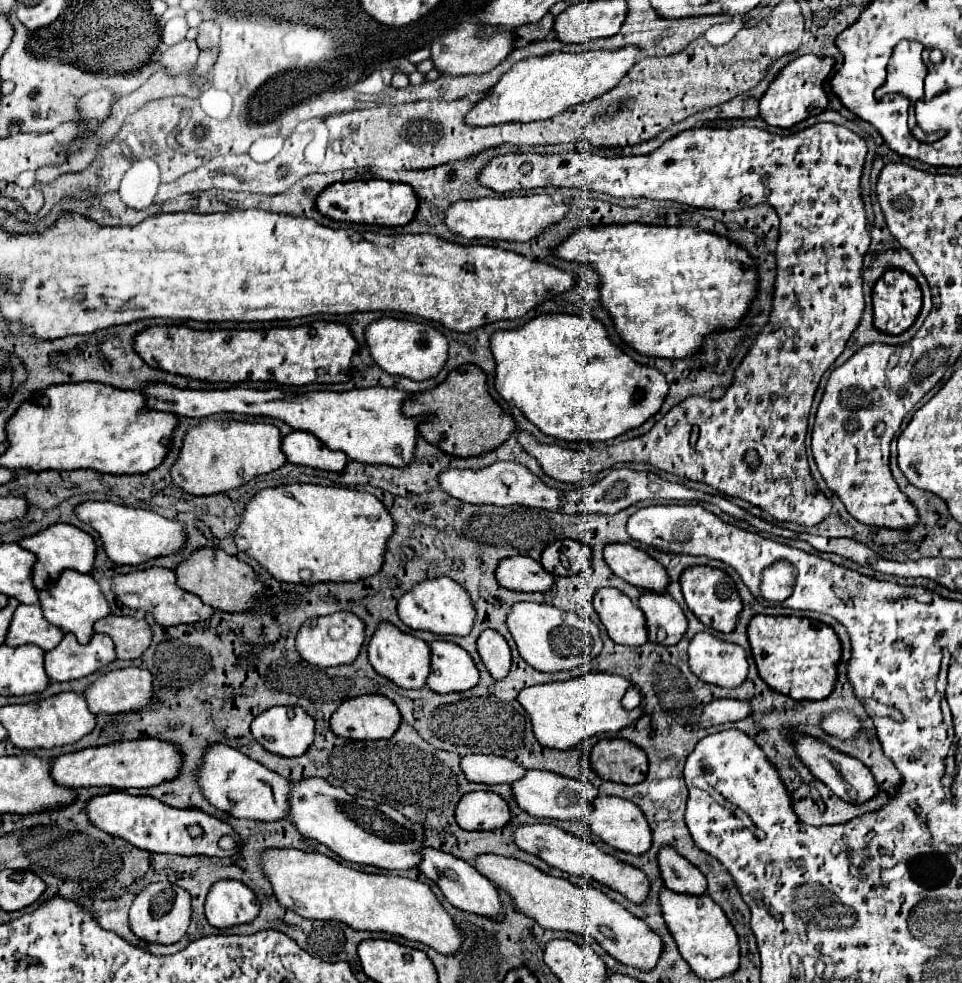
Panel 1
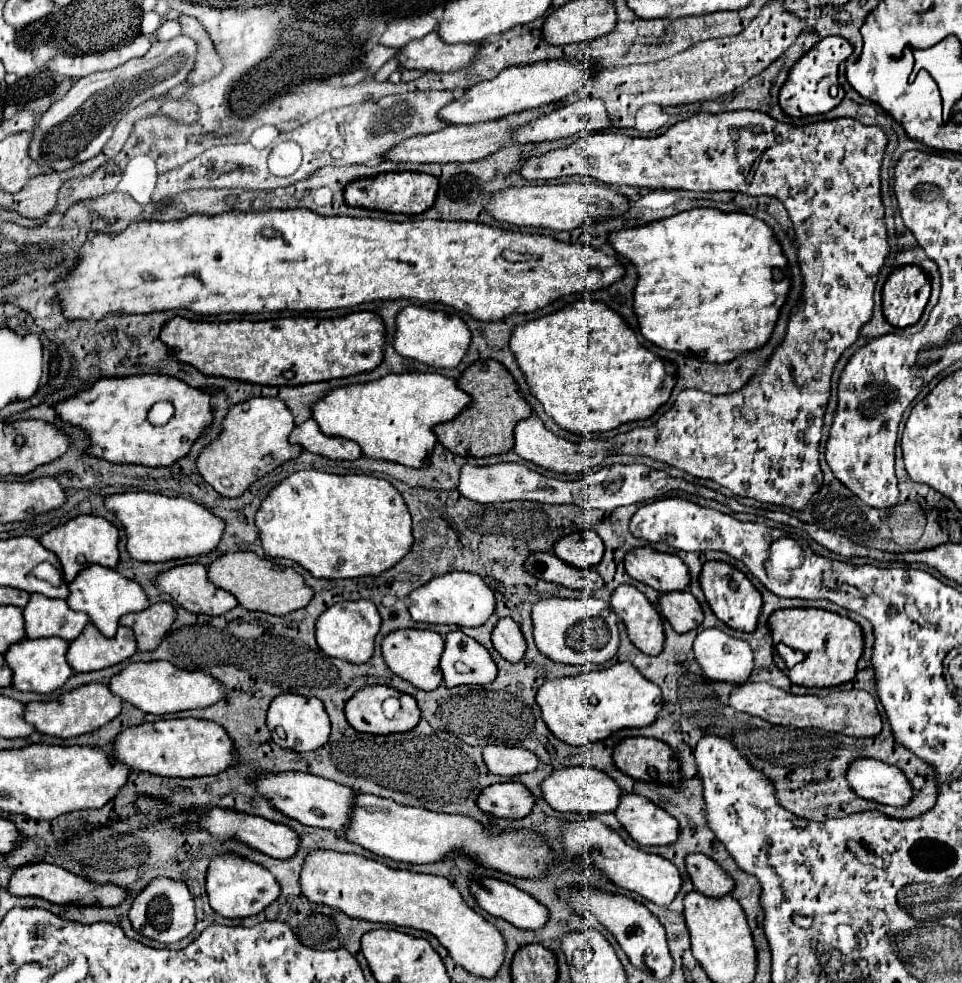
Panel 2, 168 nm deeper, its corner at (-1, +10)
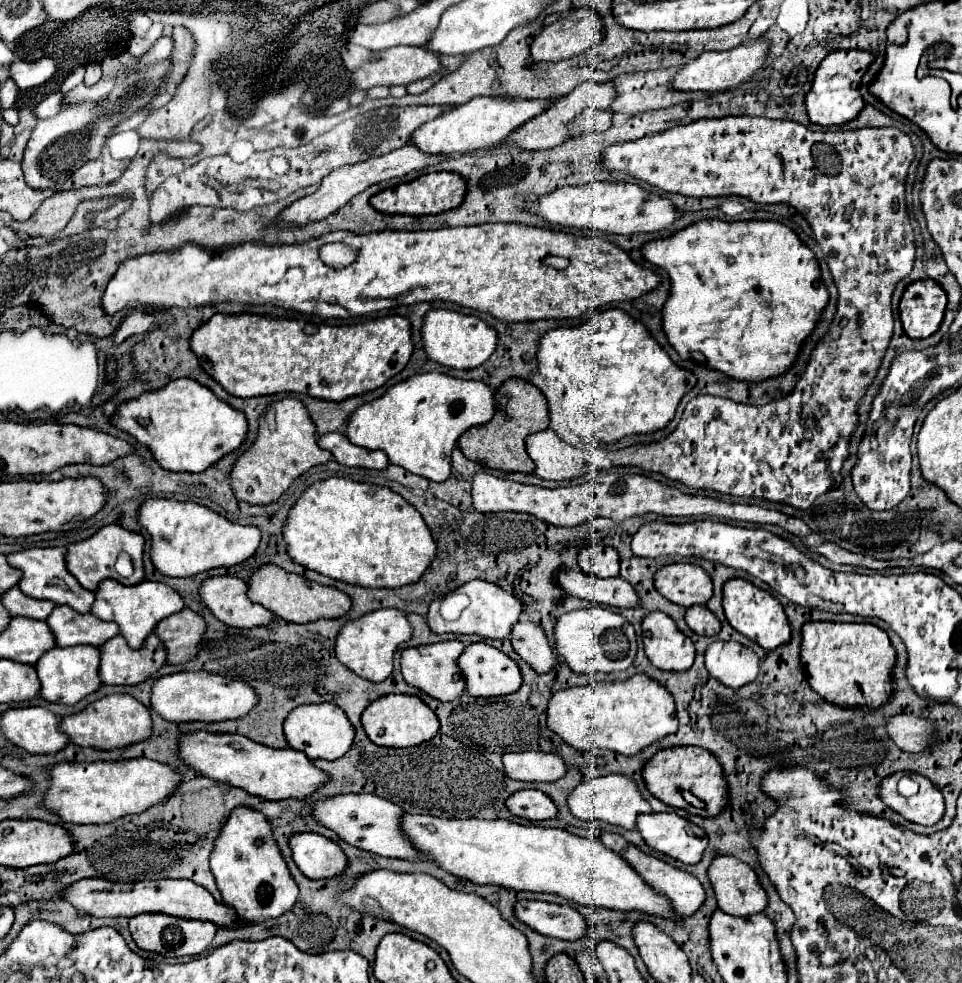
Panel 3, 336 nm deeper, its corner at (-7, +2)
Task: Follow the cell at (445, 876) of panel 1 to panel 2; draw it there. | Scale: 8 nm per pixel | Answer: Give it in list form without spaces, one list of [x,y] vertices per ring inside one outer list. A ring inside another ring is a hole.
[[[484,879],[484,887],[474,883],[472,895],[490,915],[502,917],[520,929],[536,931],[550,919],[550,911],[540,901],[506,881]]]

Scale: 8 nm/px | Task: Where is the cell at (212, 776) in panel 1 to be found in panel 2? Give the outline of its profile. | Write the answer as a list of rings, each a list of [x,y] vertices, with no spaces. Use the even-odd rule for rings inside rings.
[[[310,773],[262,775],[258,779],[258,789],[286,817],[296,819],[310,827],[328,829],[328,831],[344,831],[346,829],[346,825],[350,823],[350,811],[354,807],[354,799],[356,799],[356,791],[350,791],[350,787],[338,785],[336,781],[322,779],[322,777],[316,777]]]

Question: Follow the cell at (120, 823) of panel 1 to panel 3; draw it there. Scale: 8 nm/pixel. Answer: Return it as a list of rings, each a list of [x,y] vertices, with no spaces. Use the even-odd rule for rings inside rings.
[[[294,833],[288,839],[296,867],[308,879],[328,879],[346,867],[342,849],[330,839],[316,833]]]

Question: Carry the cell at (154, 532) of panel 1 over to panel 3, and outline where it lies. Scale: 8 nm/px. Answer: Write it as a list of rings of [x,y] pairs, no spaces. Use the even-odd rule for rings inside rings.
[[[146,499],[138,509],[138,523],[150,533],[152,565],[168,577],[190,577],[214,567],[232,567],[254,555],[260,543],[256,527],[244,527],[192,501]]]

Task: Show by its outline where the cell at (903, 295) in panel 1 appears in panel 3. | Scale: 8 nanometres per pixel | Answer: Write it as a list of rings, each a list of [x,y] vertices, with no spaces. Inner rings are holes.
[[[932,279],[910,283],[900,299],[900,321],[908,337],[924,339],[942,323],[946,309],[946,293]]]

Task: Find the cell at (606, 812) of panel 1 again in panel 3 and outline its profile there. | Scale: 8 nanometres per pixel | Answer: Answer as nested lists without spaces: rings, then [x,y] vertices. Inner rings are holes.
[[[642,813],[636,827],[646,845],[682,863],[698,863],[706,849],[706,833],[676,813]]]

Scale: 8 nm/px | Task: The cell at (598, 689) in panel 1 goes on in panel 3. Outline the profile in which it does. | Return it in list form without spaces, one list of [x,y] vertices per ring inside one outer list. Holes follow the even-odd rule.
[[[638,673],[624,681],[592,683],[554,693],[548,703],[548,727],[578,751],[610,749],[632,755],[650,743],[676,733],[678,719],[672,695],[652,677]]]

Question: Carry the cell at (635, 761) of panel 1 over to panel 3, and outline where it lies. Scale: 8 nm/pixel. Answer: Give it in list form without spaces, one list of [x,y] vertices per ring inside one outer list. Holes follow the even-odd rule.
[[[670,747],[660,749],[644,767],[642,767],[642,779],[646,783],[646,789],[660,799],[662,803],[670,807],[686,809],[692,815],[716,815],[720,809],[724,809],[724,797],[726,795],[726,781],[720,769],[720,763],[712,753],[700,747]],[[684,791],[692,791],[700,801],[704,801],[704,809],[696,809],[694,805],[684,801]]]

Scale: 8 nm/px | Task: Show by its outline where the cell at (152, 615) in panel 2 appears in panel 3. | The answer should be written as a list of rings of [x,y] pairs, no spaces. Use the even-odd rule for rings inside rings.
[[[184,607],[182,611],[160,621],[154,629],[162,645],[166,647],[166,657],[170,665],[180,665],[188,657],[196,655],[196,645],[202,639],[206,625],[198,613]]]

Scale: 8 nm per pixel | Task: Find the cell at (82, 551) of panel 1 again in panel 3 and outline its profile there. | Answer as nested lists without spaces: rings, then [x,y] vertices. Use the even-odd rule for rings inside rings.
[[[106,525],[106,527],[102,527],[98,533],[94,533],[92,537],[68,545],[68,549],[66,549],[66,567],[68,567],[68,571],[76,577],[76,581],[78,581],[84,589],[88,589],[88,591],[94,591],[102,579],[116,579],[116,581],[124,581],[124,585],[136,585],[136,583],[140,583],[140,581],[144,579],[142,551],[144,551],[144,537],[142,537],[142,535],[132,533],[132,531],[126,531],[126,529],[122,529],[120,525]],[[120,553],[128,553],[128,555],[132,557],[134,573],[132,573],[128,579],[120,577],[120,575],[116,573],[116,569],[114,569],[116,557],[118,557]]]

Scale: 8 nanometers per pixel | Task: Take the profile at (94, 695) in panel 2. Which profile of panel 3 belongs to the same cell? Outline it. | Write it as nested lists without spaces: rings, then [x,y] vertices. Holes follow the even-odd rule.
[[[112,693],[112,695],[106,695],[106,697],[90,703],[80,713],[62,717],[58,729],[64,735],[68,733],[68,739],[80,747],[114,749],[114,747],[124,747],[124,745],[150,737],[152,721],[150,721],[150,709],[144,707],[142,703],[138,703],[134,697]]]

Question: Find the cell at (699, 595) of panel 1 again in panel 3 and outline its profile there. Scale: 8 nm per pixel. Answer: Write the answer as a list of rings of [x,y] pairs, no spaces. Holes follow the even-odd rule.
[[[730,579],[728,583],[724,583],[722,607],[724,607],[724,615],[728,623],[738,633],[756,641],[764,649],[776,649],[776,645],[782,645],[790,637],[790,625],[788,625],[782,605],[768,591],[758,589],[756,585],[748,583],[746,579]]]

